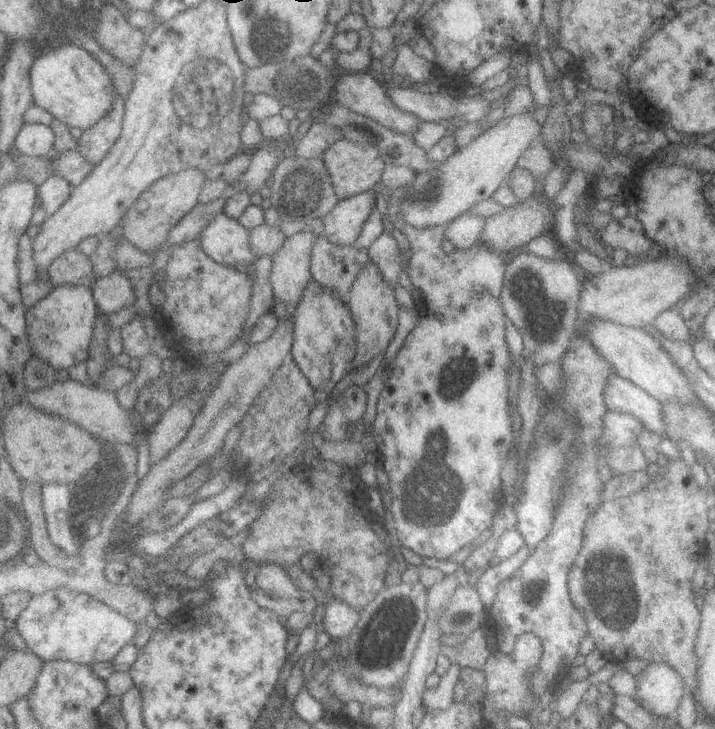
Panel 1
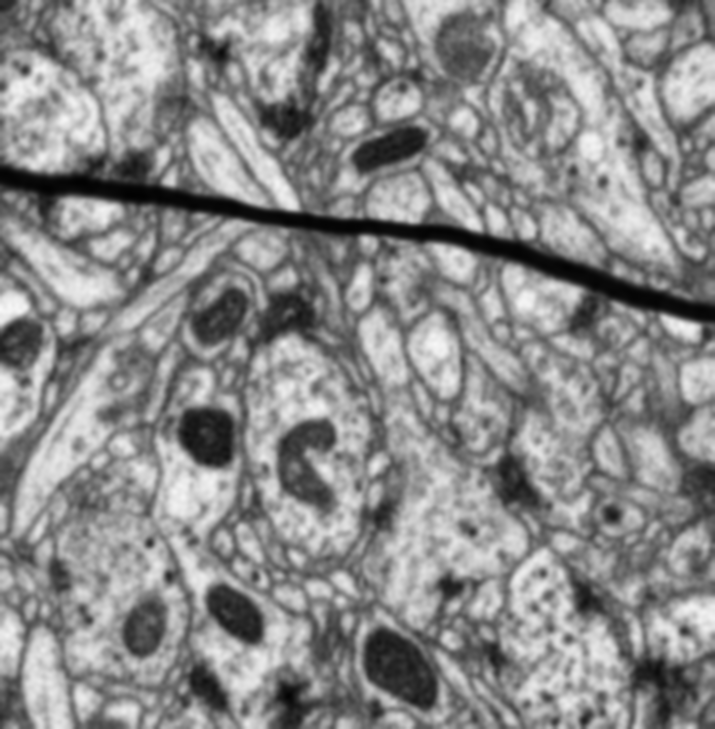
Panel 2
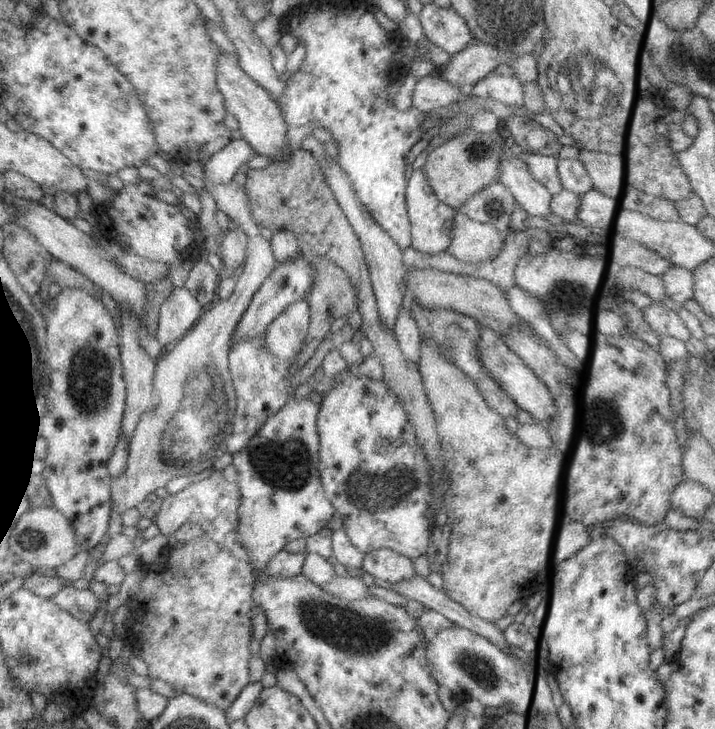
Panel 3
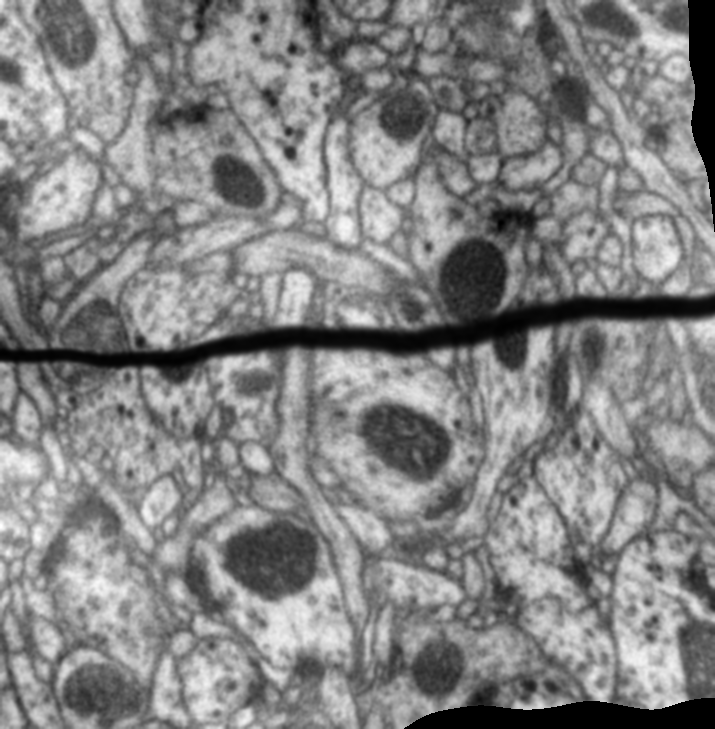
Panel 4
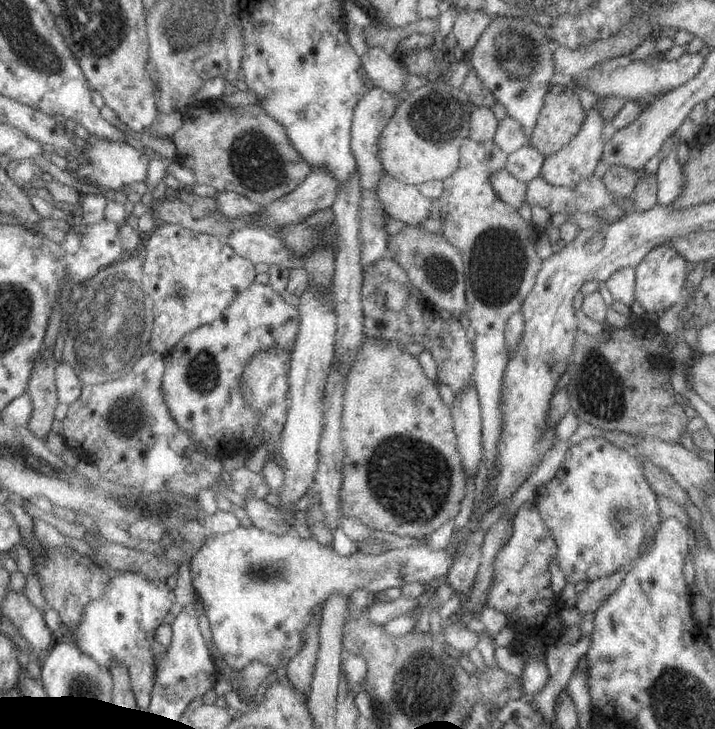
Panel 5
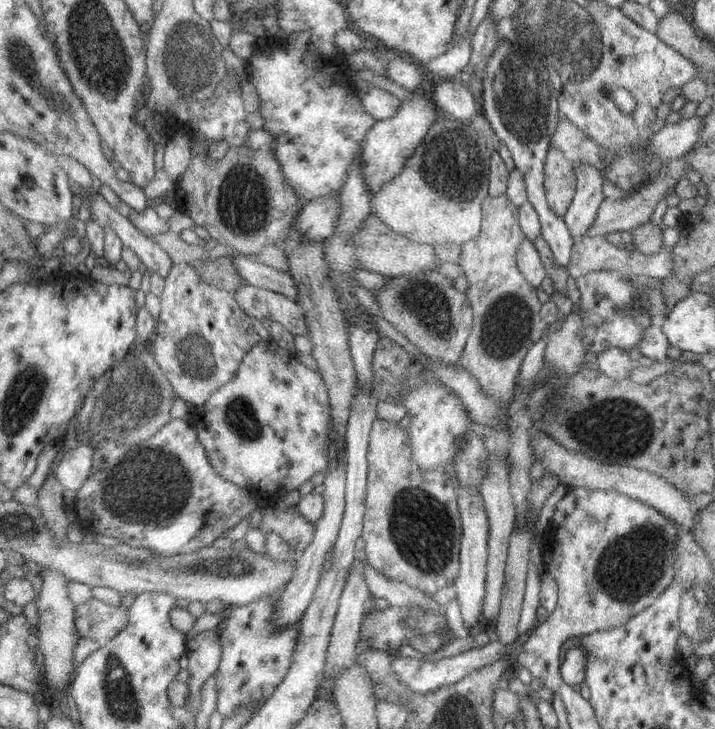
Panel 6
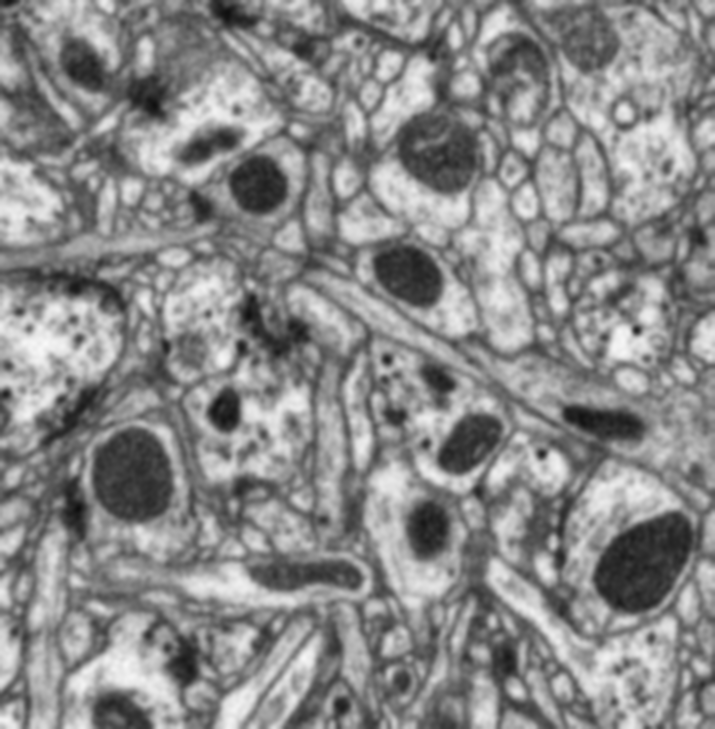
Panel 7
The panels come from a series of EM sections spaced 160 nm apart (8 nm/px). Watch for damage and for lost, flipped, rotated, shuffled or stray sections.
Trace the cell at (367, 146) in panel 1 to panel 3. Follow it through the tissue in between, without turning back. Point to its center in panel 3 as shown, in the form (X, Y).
(458, 168)

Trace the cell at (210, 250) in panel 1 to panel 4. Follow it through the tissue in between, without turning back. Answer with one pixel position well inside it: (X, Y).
(534, 171)

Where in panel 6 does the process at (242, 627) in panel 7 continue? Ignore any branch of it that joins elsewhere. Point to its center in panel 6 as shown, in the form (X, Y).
(203, 650)

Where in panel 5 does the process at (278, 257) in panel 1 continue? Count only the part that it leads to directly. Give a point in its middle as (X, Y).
(404, 202)

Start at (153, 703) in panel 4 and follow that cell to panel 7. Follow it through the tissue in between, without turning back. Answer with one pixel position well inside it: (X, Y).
(119, 714)

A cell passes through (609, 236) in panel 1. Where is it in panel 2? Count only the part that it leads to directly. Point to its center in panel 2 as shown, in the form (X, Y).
(106, 249)

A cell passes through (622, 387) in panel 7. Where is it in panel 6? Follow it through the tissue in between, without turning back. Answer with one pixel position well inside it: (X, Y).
(614, 363)

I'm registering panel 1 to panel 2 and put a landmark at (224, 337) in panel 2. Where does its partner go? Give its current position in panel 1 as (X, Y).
(529, 329)

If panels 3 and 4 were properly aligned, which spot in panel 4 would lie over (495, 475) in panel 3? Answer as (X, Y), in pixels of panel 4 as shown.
(379, 380)

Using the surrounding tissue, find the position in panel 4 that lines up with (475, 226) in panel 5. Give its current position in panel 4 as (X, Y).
(441, 239)

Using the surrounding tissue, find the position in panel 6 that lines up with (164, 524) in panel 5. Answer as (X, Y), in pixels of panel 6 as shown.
(185, 585)

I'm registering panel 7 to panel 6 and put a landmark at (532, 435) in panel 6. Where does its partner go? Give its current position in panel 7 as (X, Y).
(550, 435)

